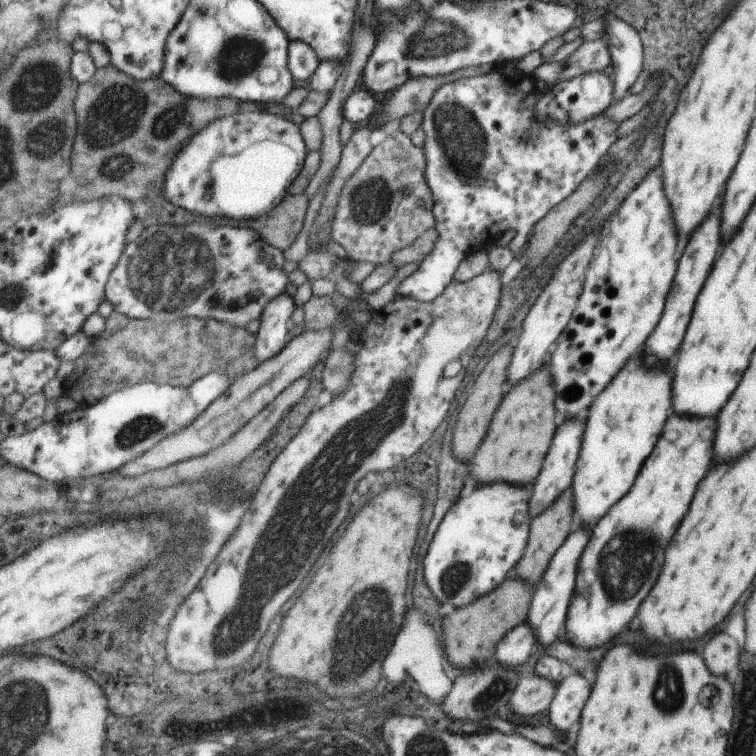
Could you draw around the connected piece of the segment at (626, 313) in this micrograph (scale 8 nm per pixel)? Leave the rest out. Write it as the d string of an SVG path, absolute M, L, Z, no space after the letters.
M659 168L643 176L610 218L598 240L600 254L588 270L588 290L579 298L579 306L549 362L559 422L572 417L586 420L596 396L629 358L640 355L660 322L676 274L676 226Z

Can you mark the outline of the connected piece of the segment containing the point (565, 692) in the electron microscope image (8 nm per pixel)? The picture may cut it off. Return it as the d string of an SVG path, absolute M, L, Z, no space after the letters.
M570 674L558 684L558 692L554 696L550 709L545 714L550 714L552 724L566 732L572 728L574 722L580 720L580 712L584 702L590 696L590 686L582 674Z

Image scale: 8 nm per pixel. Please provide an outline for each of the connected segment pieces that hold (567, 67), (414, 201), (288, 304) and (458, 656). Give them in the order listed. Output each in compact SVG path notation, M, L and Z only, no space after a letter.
M603 38L597 41L586 41L564 61L564 70L559 80L569 81L586 73L606 72L609 71L610 64L609 48Z
M401 131L394 132L371 151L371 155L362 162L358 170L356 170L344 184L338 205L335 209L335 214L333 215L331 238L333 243L337 243L345 251L345 259L347 261L370 262L375 266L386 265L397 252L402 252L404 249L407 249L408 246L413 245L421 236L427 233L428 230L435 227L434 196L431 194L431 188L428 188L430 184L426 184L427 180L424 180L424 168L427 168L427 160L424 160L425 153L423 148L414 146L406 134Z
M283 293L267 307L261 318L261 327L257 335L257 354L261 364L278 357L288 346L288 322L295 310L295 302Z
M572 486L549 508L533 518L531 539L527 553L516 566L511 576L491 593L470 605L458 608L452 622L448 622L448 658L450 663L460 670L476 670L484 662L496 658L496 649L500 641L517 625L527 621L534 597L534 586L542 580L551 563L551 558L559 551L570 534L572 526Z

